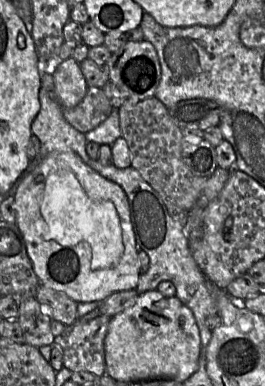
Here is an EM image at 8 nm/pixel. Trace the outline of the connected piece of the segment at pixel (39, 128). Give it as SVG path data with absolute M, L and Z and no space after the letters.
M43 88L39 91L39 100L40 111L31 124L31 131L32 135L40 141L40 151L19 179L25 178L39 160L51 153L72 151L86 164L90 158L86 152L85 134L66 121L63 116L63 108L57 100L50 98Z

